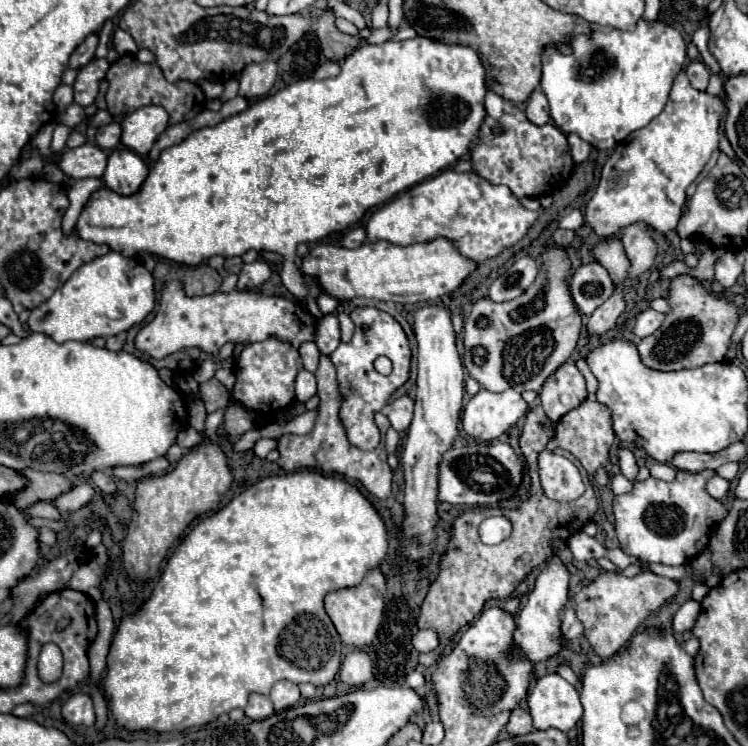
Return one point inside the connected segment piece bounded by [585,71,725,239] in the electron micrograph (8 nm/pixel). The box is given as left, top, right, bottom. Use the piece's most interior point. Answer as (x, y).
(645, 180)

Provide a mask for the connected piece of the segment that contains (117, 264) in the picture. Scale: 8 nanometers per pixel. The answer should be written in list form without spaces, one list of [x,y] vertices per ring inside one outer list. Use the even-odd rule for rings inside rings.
[[[109,251],[107,255],[81,265],[81,269],[77,269],[73,273],[73,277],[69,277],[69,281],[61,289],[55,289],[55,293],[47,301],[43,301],[39,307],[35,307],[31,311],[27,325],[31,331],[45,333],[57,343],[65,343],[71,339],[73,341],[89,341],[93,337],[117,335],[121,331],[131,329],[133,325],[143,323],[145,317],[153,311],[153,307],[155,307],[155,291],[153,291],[151,273],[143,267],[141,261],[131,259],[131,257],[127,257],[127,269],[125,269],[125,257],[115,251]]]

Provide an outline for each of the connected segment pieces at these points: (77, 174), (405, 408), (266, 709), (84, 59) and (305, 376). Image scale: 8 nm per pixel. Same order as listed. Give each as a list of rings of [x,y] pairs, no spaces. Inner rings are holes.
[[[81,145],[75,149],[65,149],[57,161],[59,169],[73,179],[101,177],[107,165],[107,155],[97,145]]]
[[[401,397],[401,399],[393,401],[385,413],[395,431],[405,431],[405,429],[409,429],[411,419],[413,419],[413,401],[409,397]]]
[[[251,693],[249,695],[249,703],[245,707],[245,715],[253,721],[261,721],[265,717],[271,717],[275,713],[273,703],[269,701],[267,695],[259,695],[259,693]]]
[[[91,33],[91,35],[73,51],[71,61],[69,61],[69,67],[79,69],[79,67],[87,65],[87,63],[93,59],[93,55],[95,55],[97,43],[99,43],[99,35],[97,35],[97,33]]]
[[[301,369],[297,379],[295,379],[295,395],[297,395],[297,399],[301,403],[305,403],[307,399],[311,399],[315,395],[315,391],[317,391],[317,383],[315,383],[313,373]]]

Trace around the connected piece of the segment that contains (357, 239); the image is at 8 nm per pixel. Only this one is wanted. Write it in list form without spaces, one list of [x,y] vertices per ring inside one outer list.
[[[363,227],[351,229],[351,231],[345,233],[343,239],[341,239],[341,245],[347,247],[347,249],[357,249],[357,247],[361,247],[363,243],[365,243],[365,229],[363,229]]]

